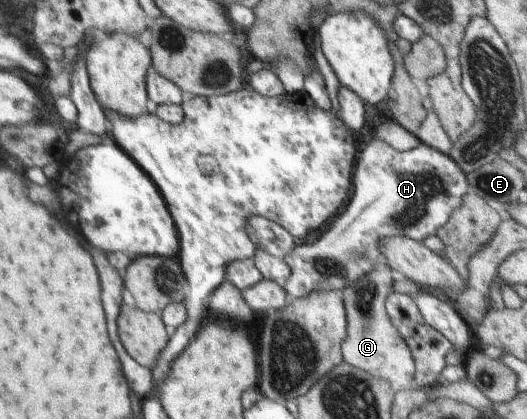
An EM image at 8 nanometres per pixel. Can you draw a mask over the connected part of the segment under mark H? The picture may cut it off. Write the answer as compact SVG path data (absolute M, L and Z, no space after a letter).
M373 138L364 145L363 152L359 154L359 160L356 165L356 178L352 177L352 202L348 202L348 206L344 206L344 214L340 214L340 218L336 218L336 222L332 222L332 228L328 226L328 230L322 232L322 236L318 236L318 240L314 240L312 244L303 244L302 246L296 246L294 250L283 258L283 261L289 266L290 276L281 284L283 289L286 291L288 298L298 299L308 297L312 293L317 291L340 291L346 287L350 287L357 281L364 282L366 275L368 275L376 265L385 264L385 260L378 256L379 247L381 246L378 241L382 241L385 238L402 237L422 243L428 236L436 234L437 230L444 226L449 220L449 215L452 214L453 209L458 209L461 204L461 199L468 193L469 184L467 182L466 173L464 170L448 155L433 149L430 146L424 145L423 143L418 145L416 148L406 150L406 152L398 152L394 150L392 146L386 142Z

